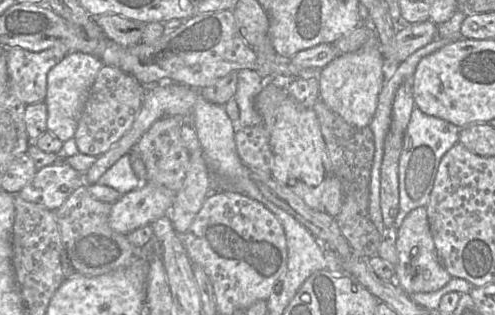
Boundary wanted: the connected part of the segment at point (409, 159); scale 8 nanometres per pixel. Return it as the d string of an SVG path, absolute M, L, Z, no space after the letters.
M414 108L403 136L403 148L399 158L399 212L393 226L391 228L387 228L388 236L384 239L389 239L395 245L397 230L401 226L405 217L412 210L418 207L427 206L440 161L447 151L459 143L459 132L459 127L440 118L426 115L420 109Z

